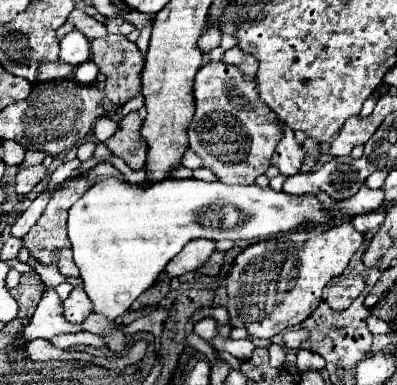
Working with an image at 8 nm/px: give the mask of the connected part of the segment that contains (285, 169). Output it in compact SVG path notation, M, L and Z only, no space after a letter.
M281 124L281 128L283 128L283 138L279 140L279 144L275 148L275 154L271 156L271 164L275 164L281 174L293 176L293 174L299 172L299 166L301 166L301 160L303 160L305 152L303 152L301 144L295 142L293 130L285 124Z

